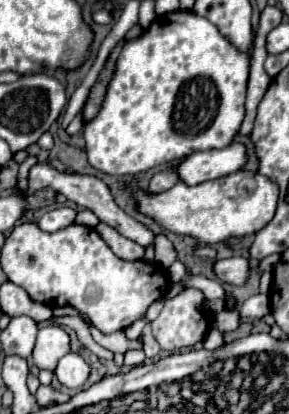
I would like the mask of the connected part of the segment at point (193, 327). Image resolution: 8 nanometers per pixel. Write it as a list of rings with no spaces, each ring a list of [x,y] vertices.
[[[188,288],[180,296],[166,300],[160,316],[150,322],[160,348],[176,352],[202,342],[208,328],[206,316],[198,310],[202,298],[200,290]]]

